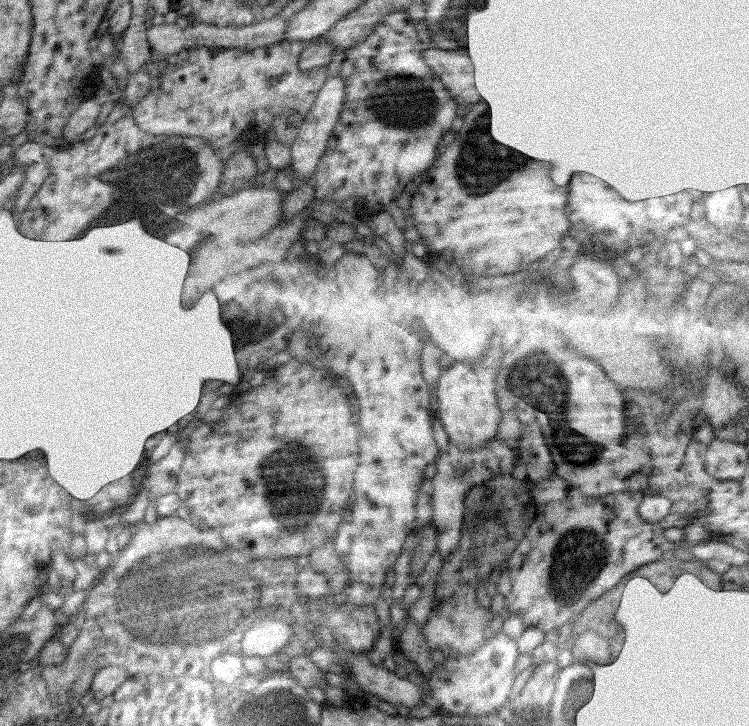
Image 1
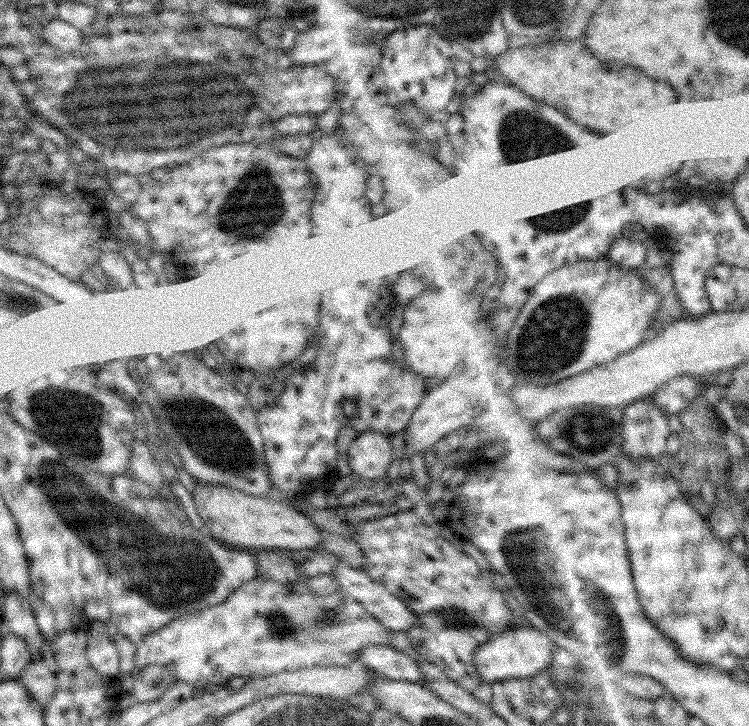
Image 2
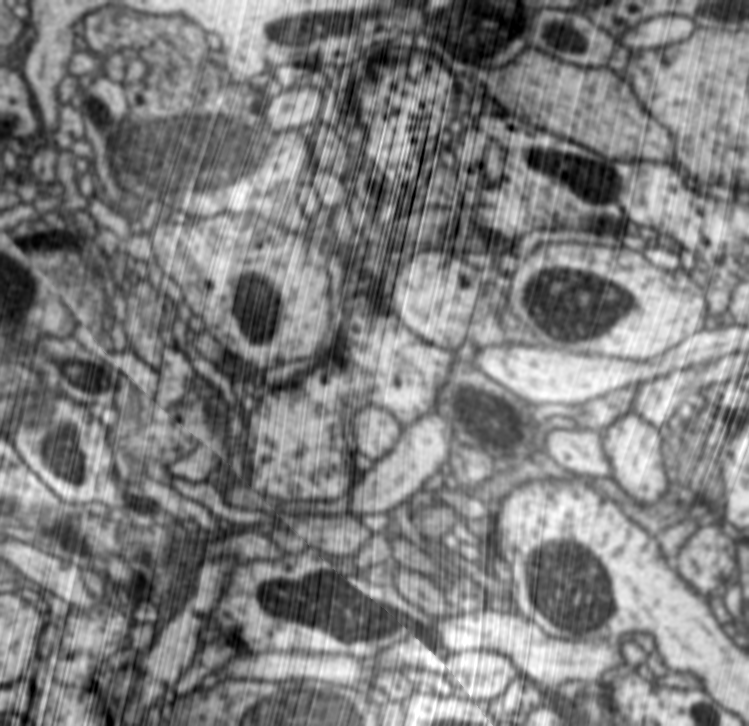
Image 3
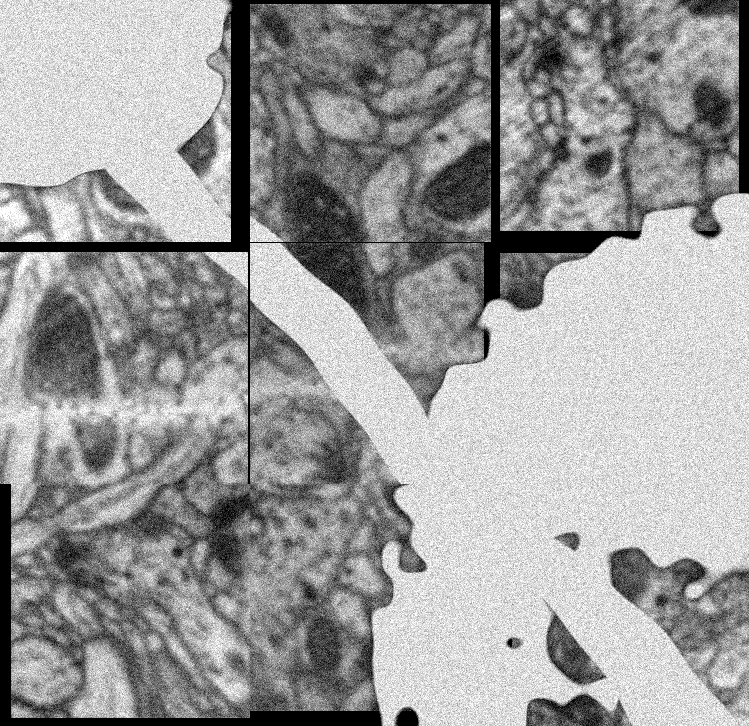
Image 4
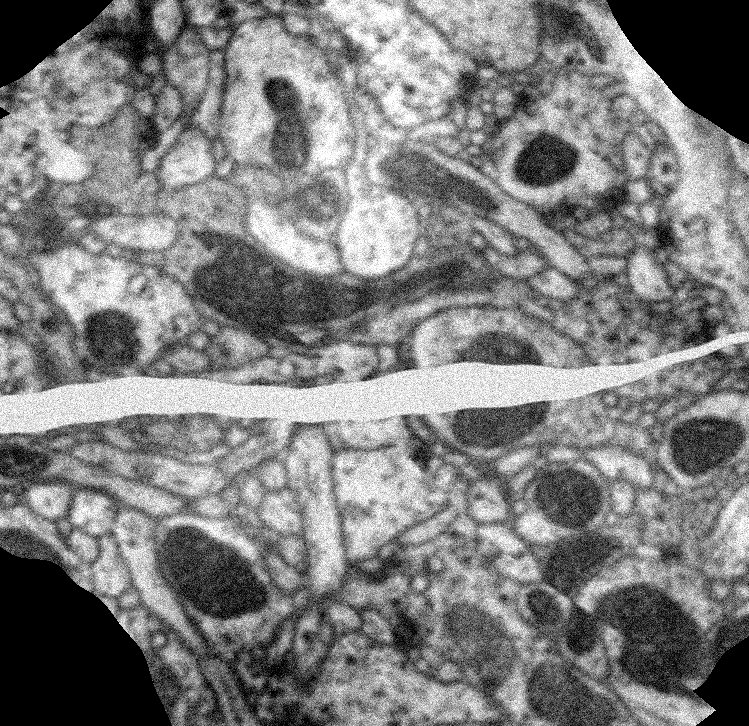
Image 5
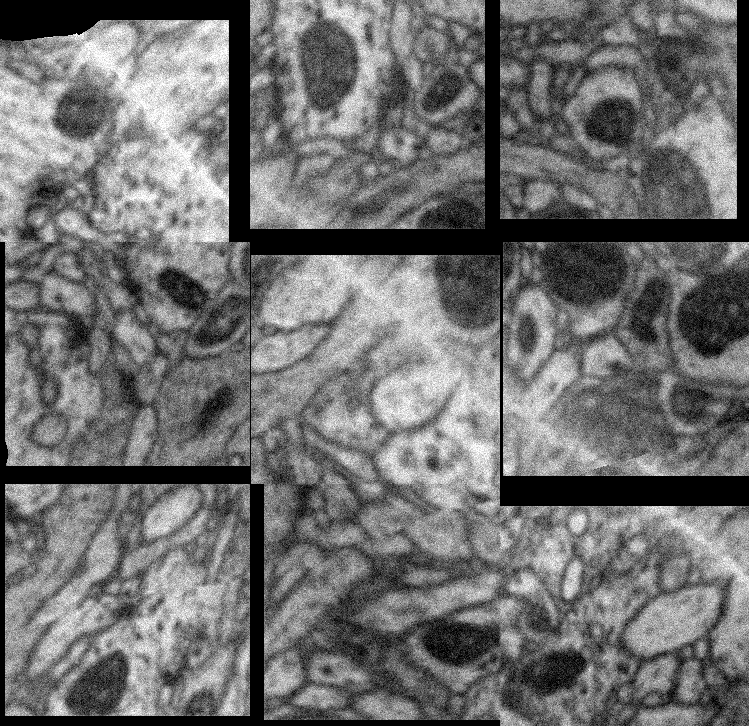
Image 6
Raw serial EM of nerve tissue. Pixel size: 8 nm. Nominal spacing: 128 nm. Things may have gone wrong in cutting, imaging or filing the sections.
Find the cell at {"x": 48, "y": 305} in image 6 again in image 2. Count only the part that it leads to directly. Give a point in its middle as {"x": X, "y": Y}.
{"x": 645, "y": 430}

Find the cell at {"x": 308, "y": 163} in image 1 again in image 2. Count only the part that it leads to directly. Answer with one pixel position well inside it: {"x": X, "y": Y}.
{"x": 388, "y": 610}

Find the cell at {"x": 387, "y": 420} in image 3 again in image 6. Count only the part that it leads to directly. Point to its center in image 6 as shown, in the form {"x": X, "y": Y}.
{"x": 398, "y": 402}

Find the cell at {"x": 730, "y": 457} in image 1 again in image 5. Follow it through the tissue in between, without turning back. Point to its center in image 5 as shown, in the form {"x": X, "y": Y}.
{"x": 203, "y": 7}

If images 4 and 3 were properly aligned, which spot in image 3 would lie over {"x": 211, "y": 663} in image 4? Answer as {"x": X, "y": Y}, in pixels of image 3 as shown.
{"x": 61, "y": 489}

